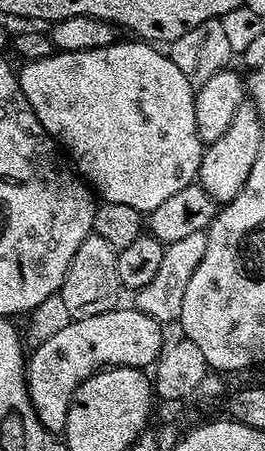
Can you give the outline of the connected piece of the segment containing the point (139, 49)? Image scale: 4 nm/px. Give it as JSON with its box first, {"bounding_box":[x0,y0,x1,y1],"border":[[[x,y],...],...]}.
{"bounding_box":[16,41,204,213],"border":[[[119,41],[101,47],[100,49],[88,49],[87,51],[58,51],[53,55],[44,57],[40,61],[32,61],[31,63],[23,62],[22,68],[17,68],[16,74],[20,81],[20,89],[24,89],[24,97],[28,97],[28,105],[32,105],[32,109],[36,113],[36,117],[40,121],[40,125],[44,125],[44,129],[58,144],[59,148],[68,156],[69,162],[72,164],[79,176],[101,198],[107,203],[115,203],[116,205],[132,205],[132,209],[149,213],[156,209],[156,205],[163,204],[168,201],[168,197],[172,197],[172,193],[180,193],[180,189],[184,189],[189,183],[195,182],[198,178],[198,170],[202,164],[202,152],[204,144],[201,137],[198,136],[196,129],[196,105],[194,104],[195,88],[189,83],[188,79],[180,73],[180,69],[173,64],[169,54],[162,55],[157,46],[151,45],[146,41],[130,41],[134,43],[125,43]]]}

